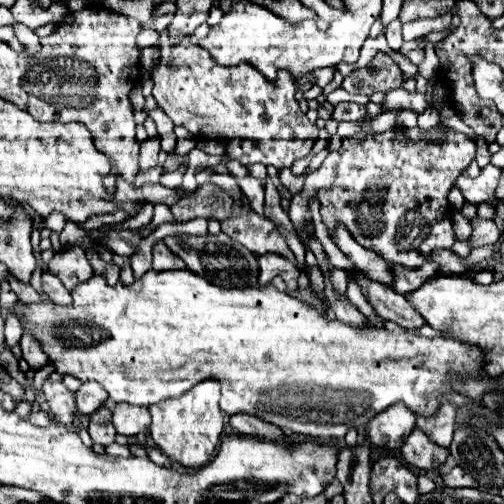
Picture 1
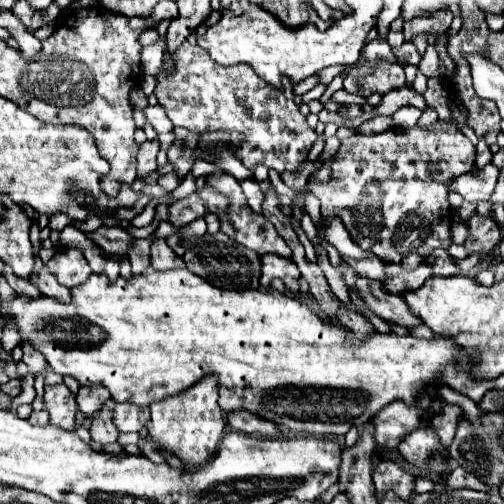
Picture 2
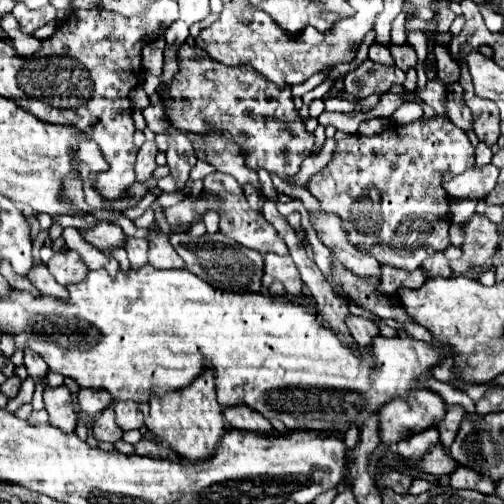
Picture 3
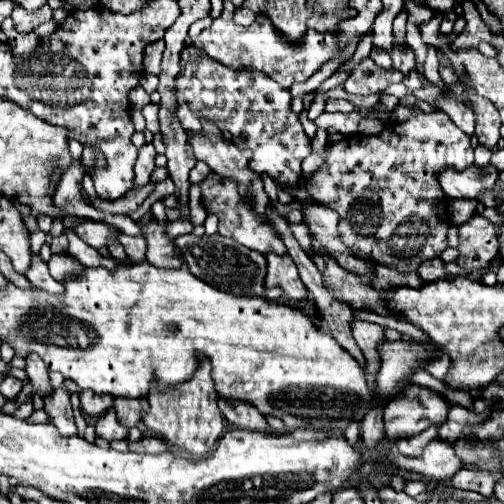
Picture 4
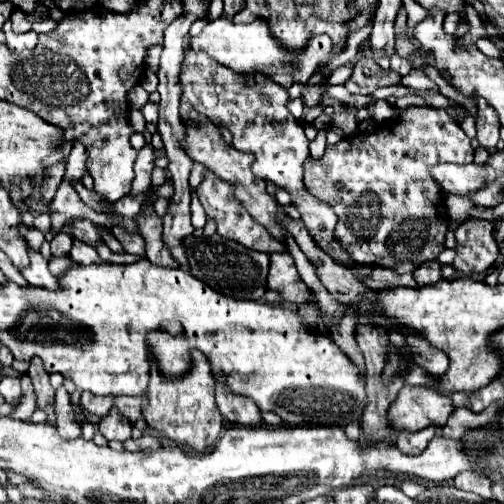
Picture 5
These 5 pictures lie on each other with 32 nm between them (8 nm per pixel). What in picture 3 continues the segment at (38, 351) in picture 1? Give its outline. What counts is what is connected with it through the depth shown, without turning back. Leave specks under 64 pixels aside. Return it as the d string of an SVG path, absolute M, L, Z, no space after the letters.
M24 350L24 364L28 368L28 374L34 378L34 382L38 382L38 380L44 382L44 376L48 372L48 364L44 362L44 358L40 358L40 354L36 354L32 350Z

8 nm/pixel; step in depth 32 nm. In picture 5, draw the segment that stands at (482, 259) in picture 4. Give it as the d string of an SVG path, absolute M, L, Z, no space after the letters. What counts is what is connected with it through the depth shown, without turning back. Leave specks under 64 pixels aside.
M472 218L456 228L456 258L452 266L462 272L484 272L498 258L494 224Z

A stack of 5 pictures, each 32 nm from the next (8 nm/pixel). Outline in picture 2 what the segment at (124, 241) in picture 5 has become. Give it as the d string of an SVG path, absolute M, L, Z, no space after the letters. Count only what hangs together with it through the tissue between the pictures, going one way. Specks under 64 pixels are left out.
M152 234L150 238L146 238L146 240L136 240L136 242L132 244L128 258L130 258L130 264L132 264L132 272L134 272L134 274L142 274L142 272L150 266L150 260L146 260L146 256L150 256L150 244L152 244L154 240L156 240L156 238L154 238L154 234Z

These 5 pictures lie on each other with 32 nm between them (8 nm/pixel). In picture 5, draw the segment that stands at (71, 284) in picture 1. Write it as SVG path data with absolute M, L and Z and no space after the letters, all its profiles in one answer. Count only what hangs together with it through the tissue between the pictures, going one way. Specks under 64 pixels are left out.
M52 256L52 260L48 262L50 272L52 272L52 276L56 276L56 278L60 278L66 270L70 270L72 264L74 264L74 262L72 262L70 256Z

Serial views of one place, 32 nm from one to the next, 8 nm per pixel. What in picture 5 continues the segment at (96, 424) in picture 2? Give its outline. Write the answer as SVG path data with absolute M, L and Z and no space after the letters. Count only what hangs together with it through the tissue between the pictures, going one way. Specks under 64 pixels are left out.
M112 408L112 412L108 412L96 426L96 430L106 438L106 440L128 440L130 438L130 430L132 426L128 424L128 420L120 420L120 414L116 412L116 408Z

